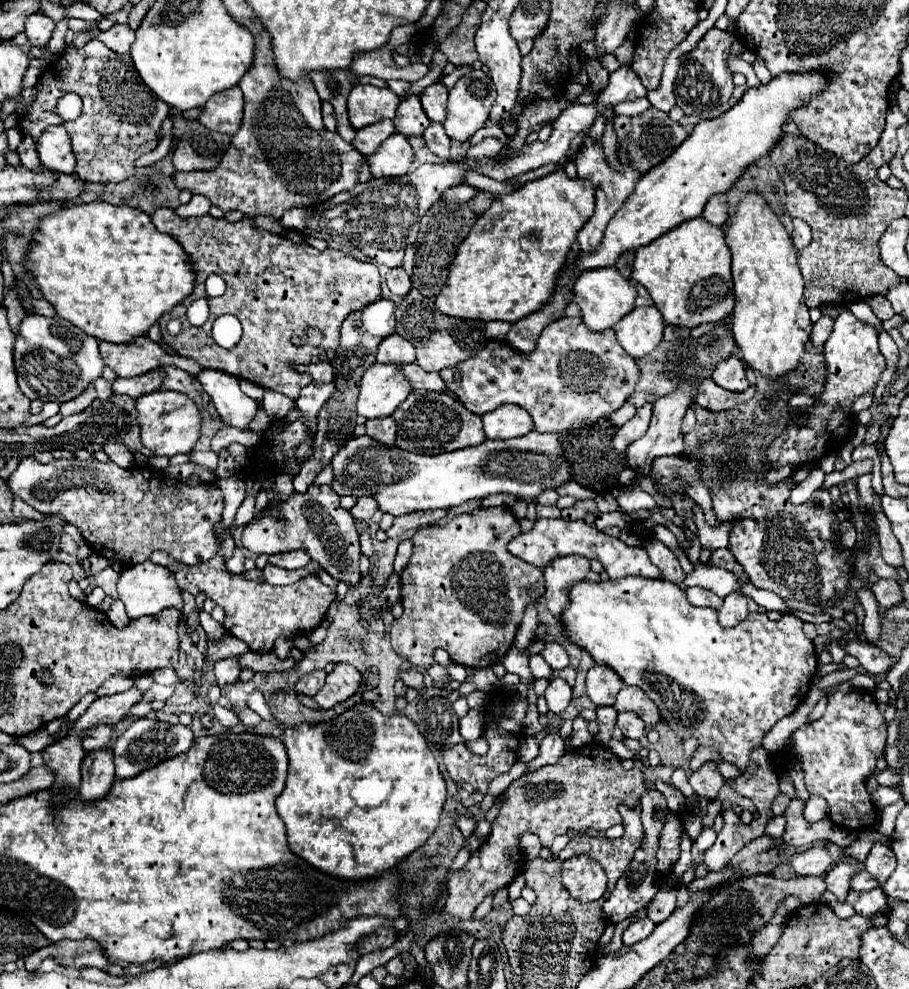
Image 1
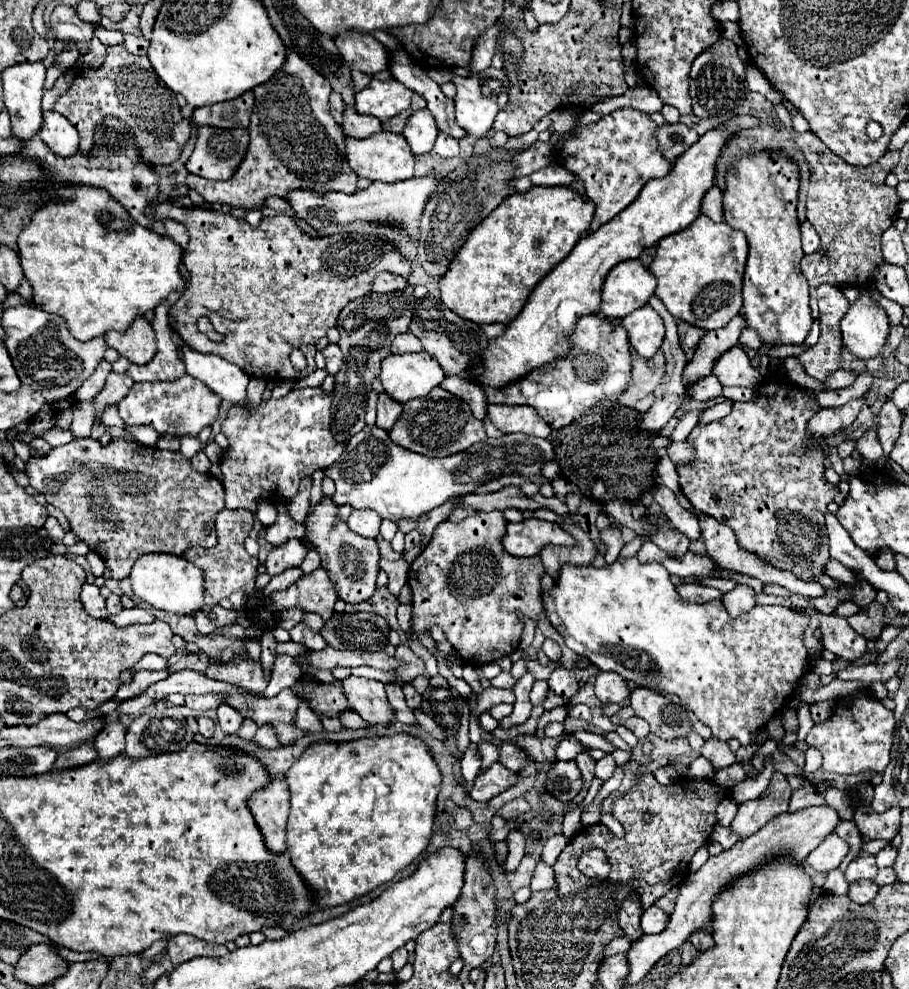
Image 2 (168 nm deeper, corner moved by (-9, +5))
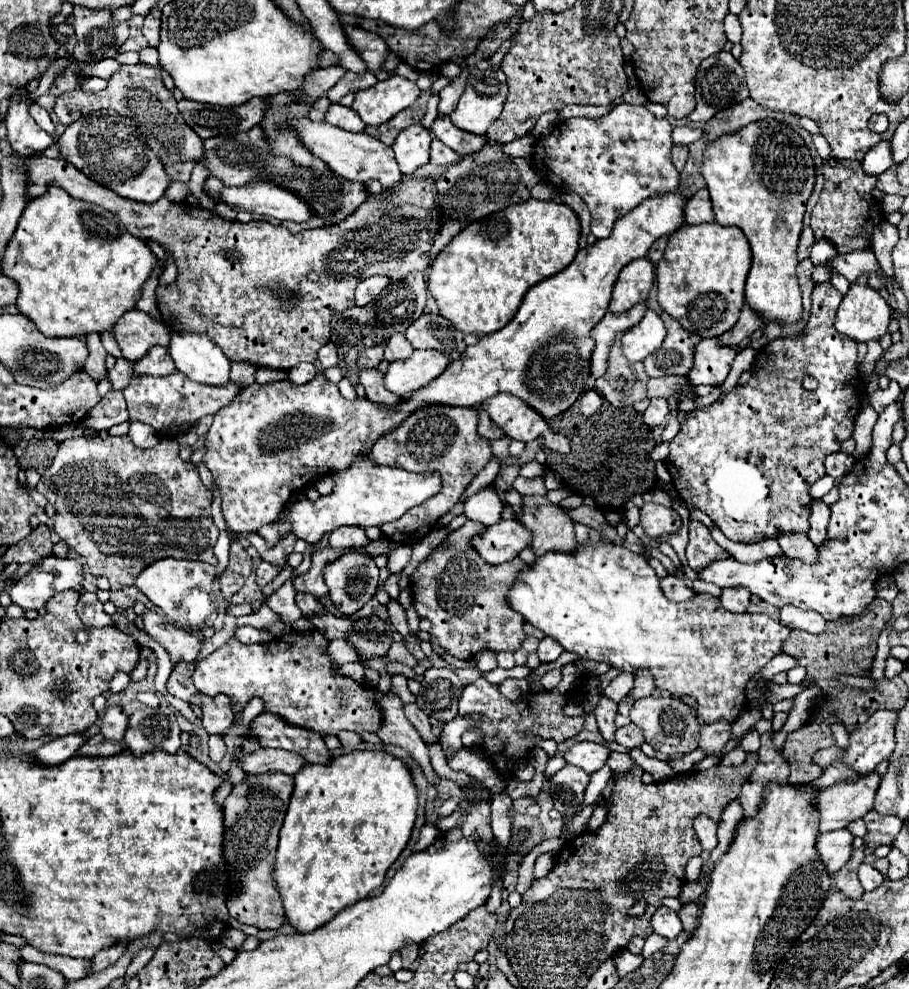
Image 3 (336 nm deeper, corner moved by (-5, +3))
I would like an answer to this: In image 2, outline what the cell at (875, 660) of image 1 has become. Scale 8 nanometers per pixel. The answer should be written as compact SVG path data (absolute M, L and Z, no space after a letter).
M815 612L821 622L823 632L823 644L827 650L837 654L839 658L845 658L849 662L861 658L867 652L867 640L859 636L845 618L841 616L825 616Z

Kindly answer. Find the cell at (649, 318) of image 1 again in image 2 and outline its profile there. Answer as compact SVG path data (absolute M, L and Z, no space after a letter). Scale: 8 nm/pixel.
M647 304L623 318L615 318L615 324L621 324L627 330L631 346L645 358L651 358L663 342L665 326L661 316Z

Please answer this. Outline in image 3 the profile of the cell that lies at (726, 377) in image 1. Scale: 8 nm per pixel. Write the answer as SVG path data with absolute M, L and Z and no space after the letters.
M703 338L695 344L695 356L693 356L693 368L687 374L691 386L709 384L717 386L725 382L731 364L735 358L735 348L719 344L717 338Z

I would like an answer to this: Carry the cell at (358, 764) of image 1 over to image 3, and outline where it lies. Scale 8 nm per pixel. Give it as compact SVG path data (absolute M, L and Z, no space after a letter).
M355 750L333 758L327 766L305 764L295 774L295 790L281 826L273 872L287 924L299 934L313 932L339 914L339 910L367 898L371 890L381 886L389 866L397 860L411 838L417 816L415 812L417 790L409 768L381 750Z

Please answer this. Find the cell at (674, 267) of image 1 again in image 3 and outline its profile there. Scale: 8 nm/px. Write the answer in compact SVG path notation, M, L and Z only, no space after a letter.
M717 222L691 226L685 224L671 234L663 260L657 264L657 300L659 306L673 316L685 330L701 338L717 338L731 330L739 320L745 302L745 278L751 268L751 250L745 234L735 226L719 226Z

